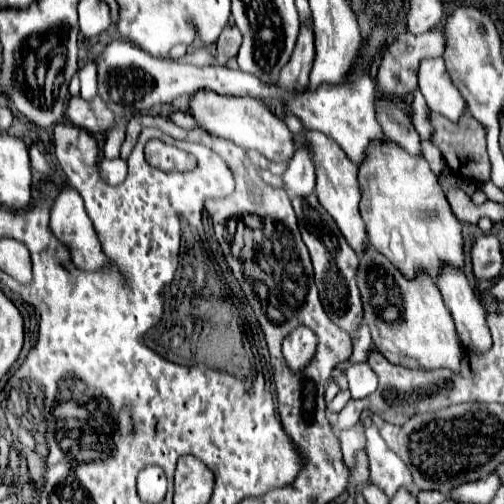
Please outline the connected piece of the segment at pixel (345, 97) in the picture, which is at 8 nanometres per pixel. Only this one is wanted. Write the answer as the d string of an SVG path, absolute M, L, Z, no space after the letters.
M366 74L356 76L352 82L338 88L318 88L316 92L306 90L306 96L302 96L302 100L294 100L294 104L290 104L290 114L296 114L306 130L318 130L336 140L352 162L362 164L372 142L388 142L372 112L372 100L374 80Z

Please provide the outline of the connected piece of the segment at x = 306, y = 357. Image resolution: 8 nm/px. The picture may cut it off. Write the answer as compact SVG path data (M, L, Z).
M296 326L282 342L284 360L292 372L302 372L316 352L316 334L308 326Z

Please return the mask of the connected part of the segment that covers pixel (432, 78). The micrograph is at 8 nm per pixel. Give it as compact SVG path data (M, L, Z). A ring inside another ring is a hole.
M424 60L420 68L420 92L426 98L426 104L432 112L458 122L466 112L466 100L460 90L450 80L450 74L444 66L444 60Z

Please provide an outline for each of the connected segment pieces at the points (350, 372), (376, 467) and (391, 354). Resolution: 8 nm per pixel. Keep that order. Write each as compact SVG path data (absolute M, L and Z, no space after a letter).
M352 364L346 372L352 400L360 400L370 396L378 388L378 376L368 364Z
M376 426L366 428L366 454L370 464L370 482L378 486L388 498L400 486L410 486L410 470L406 464L386 446Z
M368 248L360 258L358 288L364 302L364 322L370 328L372 342L390 364L424 370L448 368L460 372L464 356L462 342L456 334L450 310L432 278L418 274L414 280L406 280L380 252Z

